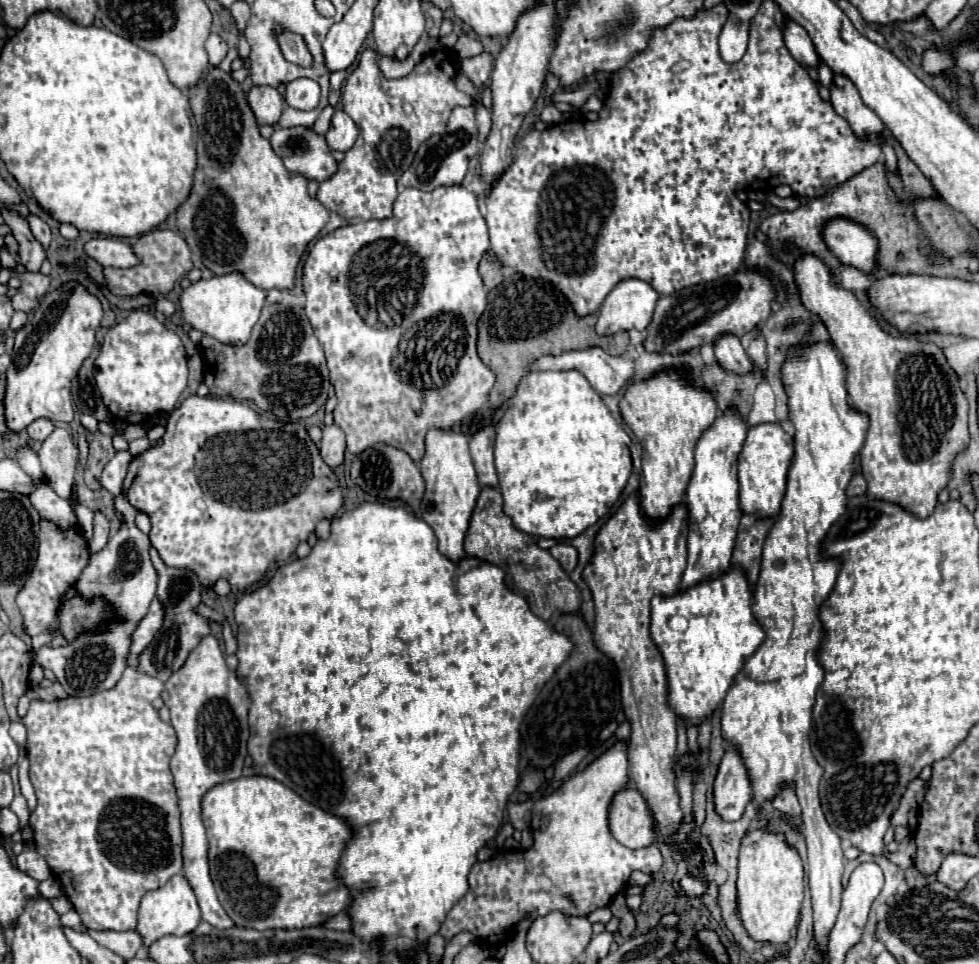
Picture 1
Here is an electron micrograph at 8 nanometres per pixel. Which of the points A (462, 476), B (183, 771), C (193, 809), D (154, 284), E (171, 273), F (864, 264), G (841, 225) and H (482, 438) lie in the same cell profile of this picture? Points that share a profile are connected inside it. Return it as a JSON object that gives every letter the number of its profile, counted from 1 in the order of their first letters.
{"A":1,"B":2,"C":2,"D":3,"E":3,"F":4,"G":4,"H":5}

